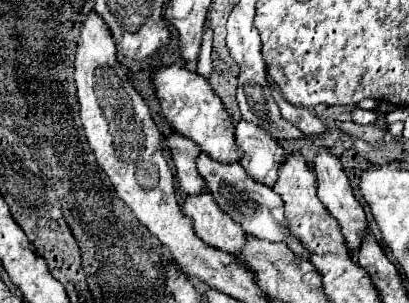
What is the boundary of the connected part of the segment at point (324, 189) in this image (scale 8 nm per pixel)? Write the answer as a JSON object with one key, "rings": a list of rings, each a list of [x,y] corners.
{"rings":[[[319,148],[317,154],[315,154],[313,170],[315,170],[315,176],[317,176],[317,184],[319,184],[317,196],[319,196],[319,200],[325,204],[325,208],[337,218],[337,222],[339,222],[339,226],[341,226],[341,232],[343,232],[343,236],[345,236],[345,240],[347,240],[349,252],[353,254],[353,252],[359,248],[359,242],[361,242],[359,234],[361,234],[361,232],[365,230],[365,226],[367,226],[365,210],[363,210],[363,206],[359,204],[359,200],[355,198],[353,188],[351,188],[351,184],[349,184],[349,178],[347,178],[347,174],[345,174],[345,170],[343,170],[343,164],[341,164],[339,156],[333,154],[333,150],[329,150],[329,148]]]}

